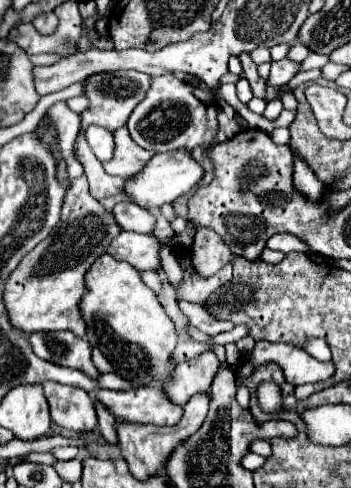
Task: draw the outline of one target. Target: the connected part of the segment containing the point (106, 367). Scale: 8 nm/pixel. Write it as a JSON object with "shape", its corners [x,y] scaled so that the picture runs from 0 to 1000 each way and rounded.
{"shape":[[[265,715],[265,744],[276,748],[276,756],[288,760],[288,764],[322,764],[328,756],[322,756],[322,748],[288,727],[288,719],[282,715]]]}

